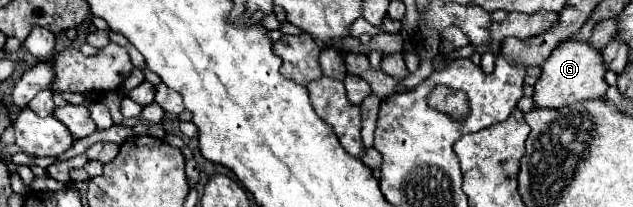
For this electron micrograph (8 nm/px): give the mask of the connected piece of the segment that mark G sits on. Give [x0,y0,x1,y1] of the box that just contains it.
[534,39,608,109]

